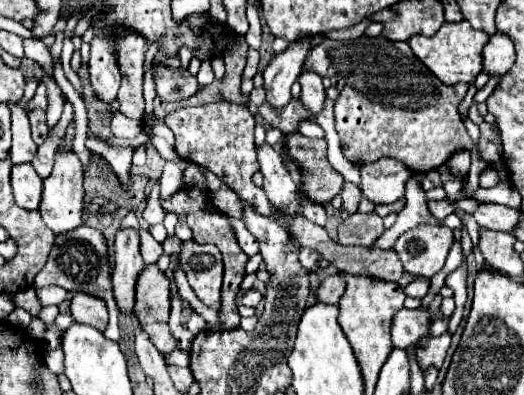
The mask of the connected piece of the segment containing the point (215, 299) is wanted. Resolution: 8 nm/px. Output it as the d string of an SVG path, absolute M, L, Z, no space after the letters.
M185 241L181 247L181 261L201 261L197 269L187 269L187 279L203 305L217 309L221 305L219 293L223 279L223 261L219 249L213 245Z

